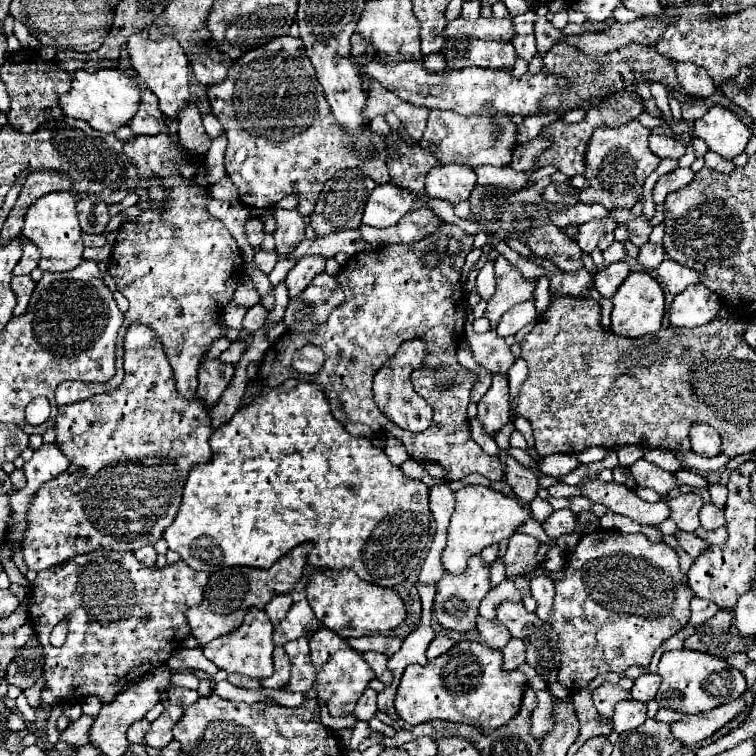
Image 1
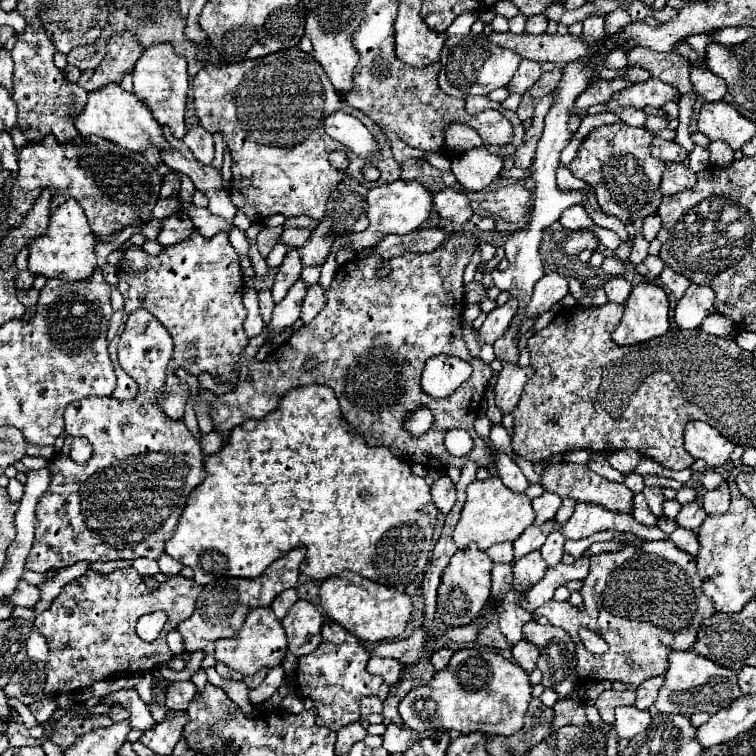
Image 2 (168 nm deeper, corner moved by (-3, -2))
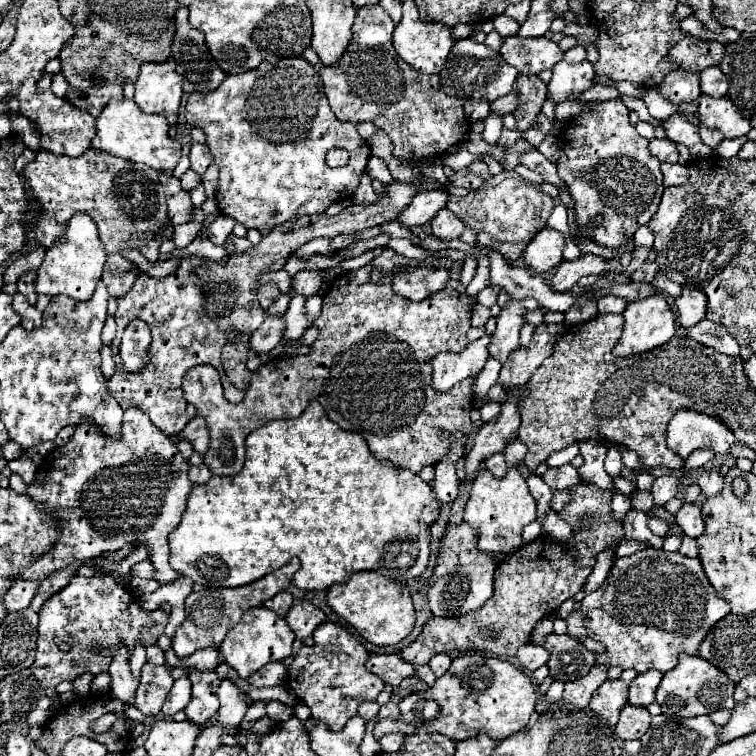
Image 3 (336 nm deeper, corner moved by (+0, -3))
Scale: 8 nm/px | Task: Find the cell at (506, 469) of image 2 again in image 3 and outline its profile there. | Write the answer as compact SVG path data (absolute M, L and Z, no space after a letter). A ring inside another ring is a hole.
M494 454L494 456L488 456L484 460L484 466L496 476L496 478L502 478L506 474L506 462L504 462L504 454Z

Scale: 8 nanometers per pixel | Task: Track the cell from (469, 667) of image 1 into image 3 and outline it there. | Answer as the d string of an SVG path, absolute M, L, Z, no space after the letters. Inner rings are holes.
M484 654L458 656L448 672L432 688L410 694L400 702L402 718L426 734L444 734L454 742L468 740L480 732L492 740L504 740L524 730L536 706L536 692L526 672Z

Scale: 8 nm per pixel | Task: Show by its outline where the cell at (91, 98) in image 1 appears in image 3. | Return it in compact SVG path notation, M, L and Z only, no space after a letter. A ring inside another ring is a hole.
M110 100L110 104L102 110L102 114L96 120L98 134L92 140L92 148L108 152L112 156L132 160L146 164L154 170L162 170L168 176L172 176L172 170L176 168L180 156L182 156L182 146L180 142L172 140L168 136L168 122L166 118L158 114L144 114L134 100Z

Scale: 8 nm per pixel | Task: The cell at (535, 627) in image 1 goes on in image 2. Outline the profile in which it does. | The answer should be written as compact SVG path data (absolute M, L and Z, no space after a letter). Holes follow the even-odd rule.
M535 619L523 625L523 639L533 643L541 655L537 667L543 671L541 685L557 689L559 697L567 697L577 689L575 679L575 645L571 637L555 625L539 625Z

